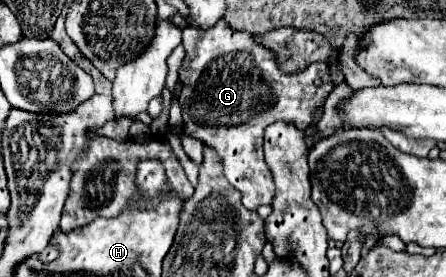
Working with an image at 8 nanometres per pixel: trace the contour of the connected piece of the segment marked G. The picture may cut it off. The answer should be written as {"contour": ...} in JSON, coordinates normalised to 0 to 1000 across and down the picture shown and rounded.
{"contour":[[[496,65],[482,94],[469,108],[433,108],[442,144],[437,159],[410,166],[415,209],[401,238],[401,289],[410,303],[401,375],[406,375],[406,419],[410,419],[410,462],[406,477],[415,491],[433,491],[478,534],[500,592],[504,643],[545,700],[545,744],[554,758],[576,758],[585,736],[608,736],[617,708],[617,664],[608,643],[608,621],[590,578],[590,477],[608,440],[635,433],[657,440],[666,469],[688,469],[706,440],[706,404],[724,390],[729,354],[751,318],[738,238],[729,224],[697,231],[675,267],[635,267],[626,253],[626,231],[617,224],[612,188],[576,159],[563,123],[554,116],[527,116],[513,101],[513,87]]]}

